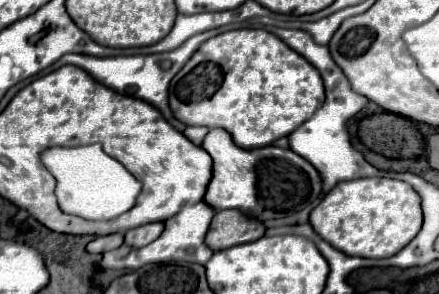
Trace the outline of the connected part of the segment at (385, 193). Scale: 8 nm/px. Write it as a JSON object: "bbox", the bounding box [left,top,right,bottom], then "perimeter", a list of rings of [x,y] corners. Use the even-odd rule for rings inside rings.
{"bbox":[310,178,422,258],"perimeter":[[[360,178],[336,184],[310,214],[312,228],[348,256],[388,258],[402,250],[422,226],[420,196],[402,180]]]}

